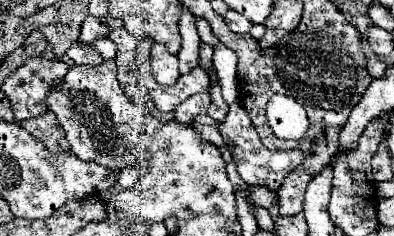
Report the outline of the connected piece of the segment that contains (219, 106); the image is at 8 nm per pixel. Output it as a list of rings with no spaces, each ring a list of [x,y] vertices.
[[[212,84],[210,88],[210,96],[212,96],[212,106],[208,110],[208,116],[216,122],[216,124],[222,124],[224,122],[224,116],[228,114],[228,104],[222,100],[222,94],[220,94],[220,84]]]

